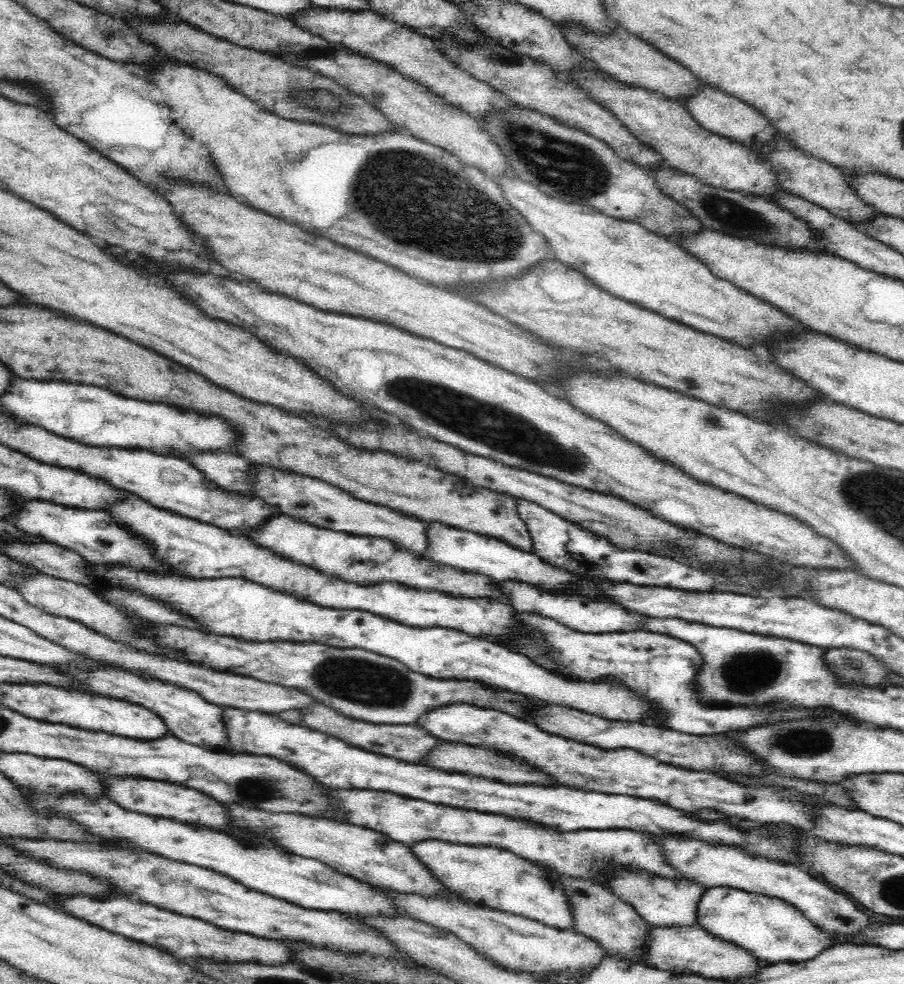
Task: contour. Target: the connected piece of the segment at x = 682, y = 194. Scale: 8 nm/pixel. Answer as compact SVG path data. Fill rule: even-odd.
M664 163L658 164L656 168L650 168L648 172L654 175L658 189L664 195L668 195L675 203L686 207L705 228L723 231L730 236L751 238L758 244L776 244L784 248L822 249L814 233L808 229L808 223L794 217L792 213L772 203L768 198L736 190L714 188L704 184L689 172L682 172Z

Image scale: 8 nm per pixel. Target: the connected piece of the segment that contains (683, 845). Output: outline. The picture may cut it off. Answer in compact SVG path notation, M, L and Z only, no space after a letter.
M654 835L650 837L661 846L665 860L677 868L679 874L706 890L730 887L779 898L796 907L815 927L824 931L832 939L832 946L848 943L870 945L861 940L861 934L877 919L866 910L858 909L846 895L833 891L826 883L812 877L800 867L770 861L766 857L754 857L738 847L710 846L698 840L660 839Z

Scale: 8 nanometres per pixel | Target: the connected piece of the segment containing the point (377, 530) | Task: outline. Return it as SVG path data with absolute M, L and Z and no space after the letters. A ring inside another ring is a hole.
M247 461L248 490L252 496L261 498L266 504L276 507L280 513L294 518L298 522L324 528L334 532L344 532L354 536L370 536L390 540L398 548L423 555L426 550L427 524L410 515L404 515L393 509L366 503L350 494L334 488L333 484L272 468L268 464L254 464Z

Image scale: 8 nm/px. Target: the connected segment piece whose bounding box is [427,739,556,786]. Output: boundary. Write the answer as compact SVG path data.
M439 739L437 747L427 756L427 764L434 769L439 769L446 772L454 773L466 773L472 776L482 776L490 780L500 780L506 784L539 784L540 786L548 786L553 784L550 782L549 776L543 774L543 772L537 772L537 770L529 770L529 766L525 766L518 757L508 757L508 755L498 755L494 751L488 751L484 747L474 747L465 744L456 744Z

